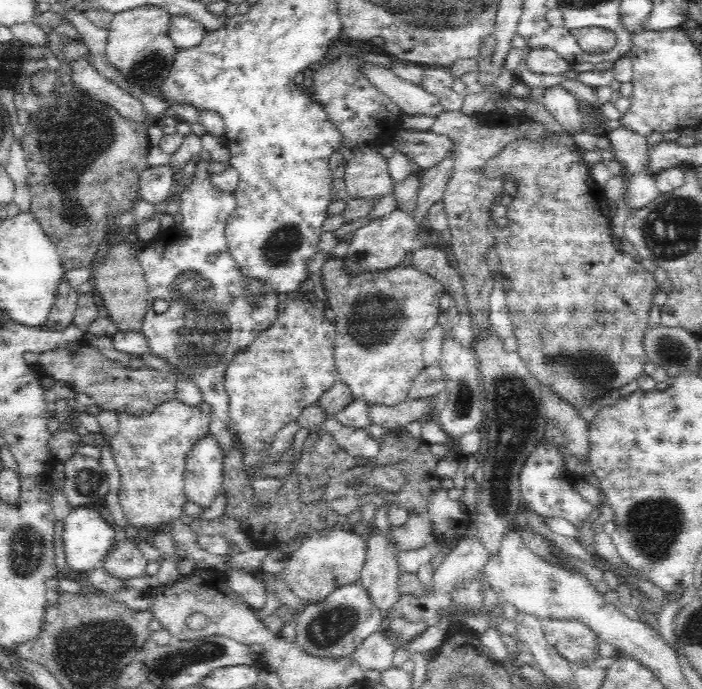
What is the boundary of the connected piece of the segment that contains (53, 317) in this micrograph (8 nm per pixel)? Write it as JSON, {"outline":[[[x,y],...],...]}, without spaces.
{"outline":[[[62,275],[58,283],[57,296],[54,306],[50,309],[47,321],[48,330],[62,332],[73,323],[73,316],[77,308],[79,293],[68,283],[66,275]]]}

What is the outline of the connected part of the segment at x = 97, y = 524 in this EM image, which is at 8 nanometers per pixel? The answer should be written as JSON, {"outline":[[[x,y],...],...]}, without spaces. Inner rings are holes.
{"outline":[[[77,507],[66,516],[64,521],[64,553],[66,553],[66,563],[68,567],[76,572],[92,571],[102,567],[102,561],[110,554],[110,550],[115,541],[115,525],[102,518],[99,511],[92,508]]]}

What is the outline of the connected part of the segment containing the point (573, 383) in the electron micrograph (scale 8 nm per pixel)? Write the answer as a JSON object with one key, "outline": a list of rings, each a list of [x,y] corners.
{"outline":[[[548,137],[545,139],[518,139],[512,141],[512,144],[508,144],[502,152],[488,160],[486,167],[484,167],[484,174],[493,180],[500,180],[501,176],[507,174],[517,186],[516,196],[507,206],[505,214],[508,218],[508,224],[495,234],[494,248],[500,259],[499,275],[503,278],[503,287],[507,295],[506,301],[512,331],[516,337],[516,352],[528,367],[530,375],[540,381],[542,385],[550,387],[556,395],[576,410],[582,408],[586,403],[593,404],[593,400],[610,394],[611,390],[636,381],[642,376],[644,365],[648,362],[648,355],[644,351],[644,332],[648,324],[648,310],[652,306],[653,295],[659,290],[658,288],[667,288],[667,284],[656,281],[652,269],[635,255],[622,252],[622,247],[618,250],[614,248],[612,230],[610,230],[610,218],[612,218],[609,209],[610,202],[604,194],[603,187],[592,179],[590,170],[579,152],[575,152],[573,148],[569,148],[565,144],[559,144],[558,141],[552,141]]]}

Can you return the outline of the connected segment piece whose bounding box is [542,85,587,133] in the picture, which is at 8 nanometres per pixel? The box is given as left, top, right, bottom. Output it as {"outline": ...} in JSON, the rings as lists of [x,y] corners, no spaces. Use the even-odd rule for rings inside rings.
{"outline":[[[561,86],[546,88],[542,102],[554,120],[564,128],[564,133],[587,131],[576,97]]]}

